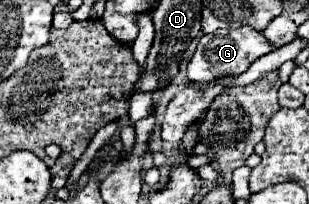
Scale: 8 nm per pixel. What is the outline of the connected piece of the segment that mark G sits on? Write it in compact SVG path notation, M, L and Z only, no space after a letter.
M241 26L237 30L229 30L229 32L211 32L211 34L203 34L199 38L199 46L187 66L187 78L197 84L209 84L215 78L223 78L223 76L237 76L241 72L245 72L245 68L249 68L249 64L253 60L257 60L259 56L271 52L273 46L267 42L267 38L247 26Z

